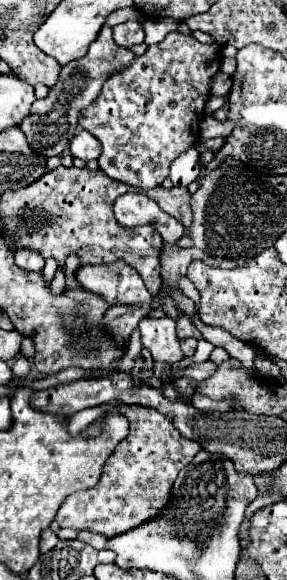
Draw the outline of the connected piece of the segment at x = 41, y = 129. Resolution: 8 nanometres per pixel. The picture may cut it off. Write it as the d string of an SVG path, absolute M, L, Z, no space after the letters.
M105 25L101 29L97 41L89 47L87 55L77 59L77 61L71 61L69 65L63 67L57 85L49 91L49 97L47 99L37 99L31 107L29 117L25 117L25 121L19 125L21 131L27 137L29 147L35 153L41 153L43 157L63 155L67 151L71 139L77 135L77 117L79 117L79 113L95 101L95 97L99 95L103 83L109 79L109 73L121 71L133 59L135 59L135 55L129 49L115 45L115 41L111 37L111 27Z

